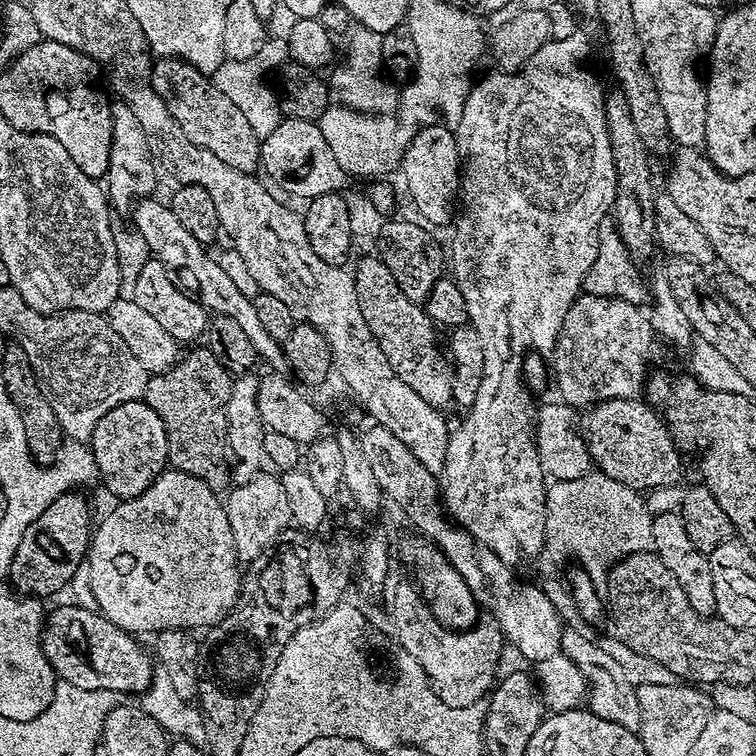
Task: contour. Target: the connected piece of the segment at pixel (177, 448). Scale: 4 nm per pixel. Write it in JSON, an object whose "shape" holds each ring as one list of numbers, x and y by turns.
{"shape":[[206,346,189,348,192,349,185,356,183,353,165,372,149,375,143,401,150,406,150,410,154,410,154,414,158,414,158,418,162,418,162,426,166,430,168,443,168,464,177,472,185,472,206,482,206,486,210,486,213,492,220,494,230,484,228,419,224,413,224,407,230,402,234,376,222,366,222,362,218,362,218,358,214,358,214,354]]}

